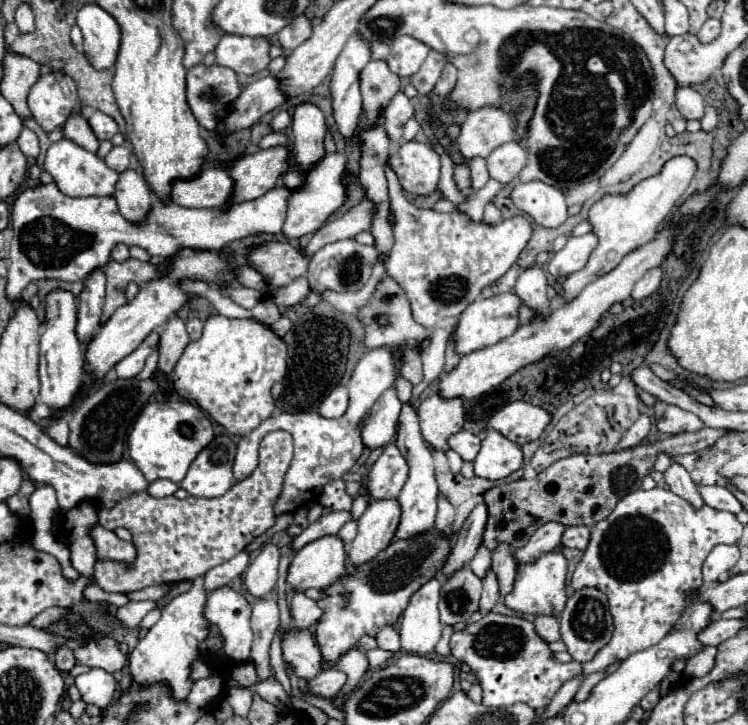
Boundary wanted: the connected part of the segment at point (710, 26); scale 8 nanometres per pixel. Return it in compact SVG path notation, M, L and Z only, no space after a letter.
M707 19L705 25L701 27L701 31L697 33L697 39L701 43L711 43L713 39L719 37L719 31L721 31L721 21L719 19Z

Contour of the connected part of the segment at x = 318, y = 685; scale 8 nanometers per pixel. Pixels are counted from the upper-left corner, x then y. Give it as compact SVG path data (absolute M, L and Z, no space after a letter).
M327 669L327 671L319 673L315 679L309 681L311 691L319 693L319 695L323 695L327 699L335 697L343 689L345 683L347 683L347 673L343 673L339 669Z

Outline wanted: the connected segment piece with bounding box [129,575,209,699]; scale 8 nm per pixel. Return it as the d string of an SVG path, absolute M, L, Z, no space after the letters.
M203 577L191 581L191 589L187 593L177 595L165 609L161 619L147 631L147 635L133 649L131 675L143 687L149 687L159 681L167 681L171 685L175 699L185 699L191 689L189 673L191 663L199 655L199 643L207 637L207 621L203 617L203 605L207 601L207 591L203 587Z

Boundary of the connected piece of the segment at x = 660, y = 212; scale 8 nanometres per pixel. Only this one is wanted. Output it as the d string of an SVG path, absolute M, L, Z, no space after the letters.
M677 155L677 157L671 157L661 167L661 171L657 175L643 179L629 193L625 193L625 195L605 195L605 197L601 197L601 201L593 203L591 209L589 209L589 223L593 227L593 233L599 239L599 245L591 253L587 267L565 279L563 299L565 301L575 299L577 293L581 293L581 289L587 283L597 279L599 275L613 271L627 253L631 253L633 249L653 241L659 233L661 223L671 215L679 197L685 193L687 185L691 183L691 179L695 175L695 171L697 171L697 163L691 157Z

